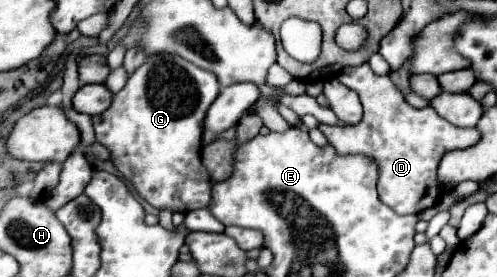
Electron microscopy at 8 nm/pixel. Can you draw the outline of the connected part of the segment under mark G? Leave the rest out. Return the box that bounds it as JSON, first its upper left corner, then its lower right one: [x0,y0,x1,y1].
[92,54,220,212]

